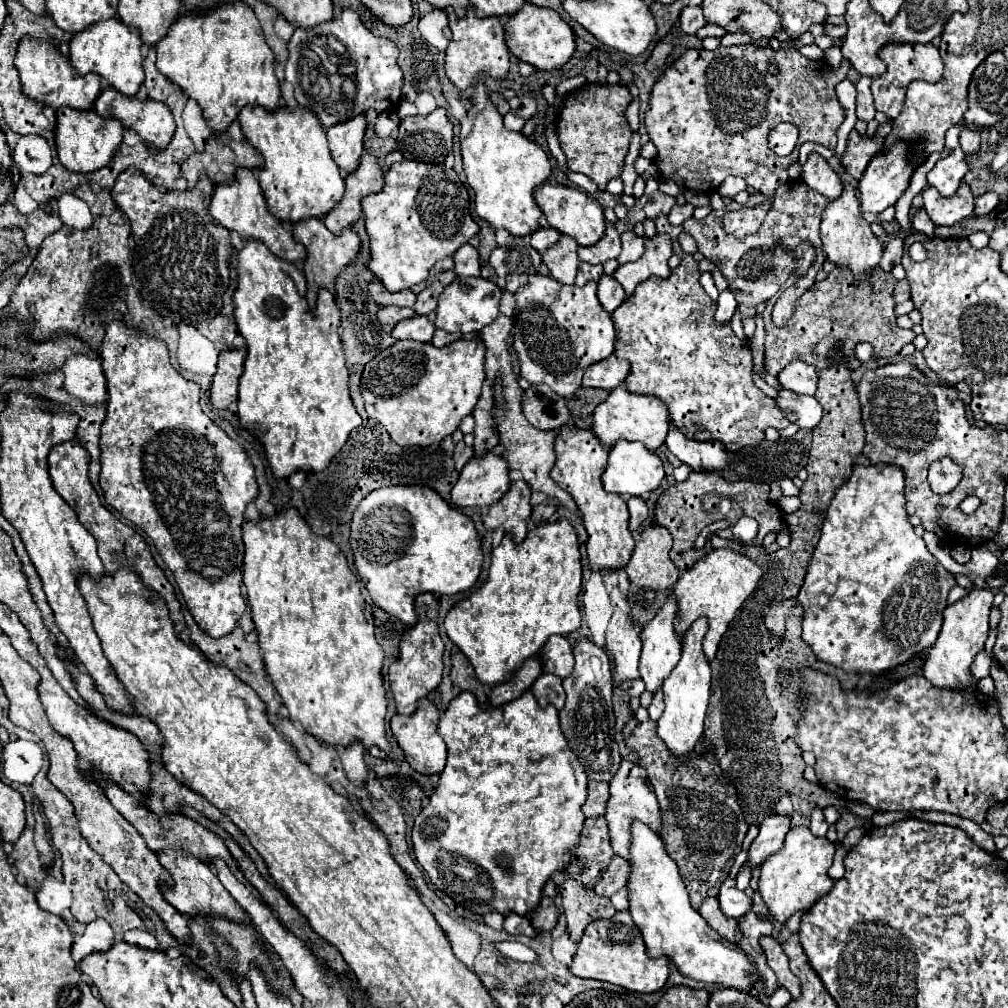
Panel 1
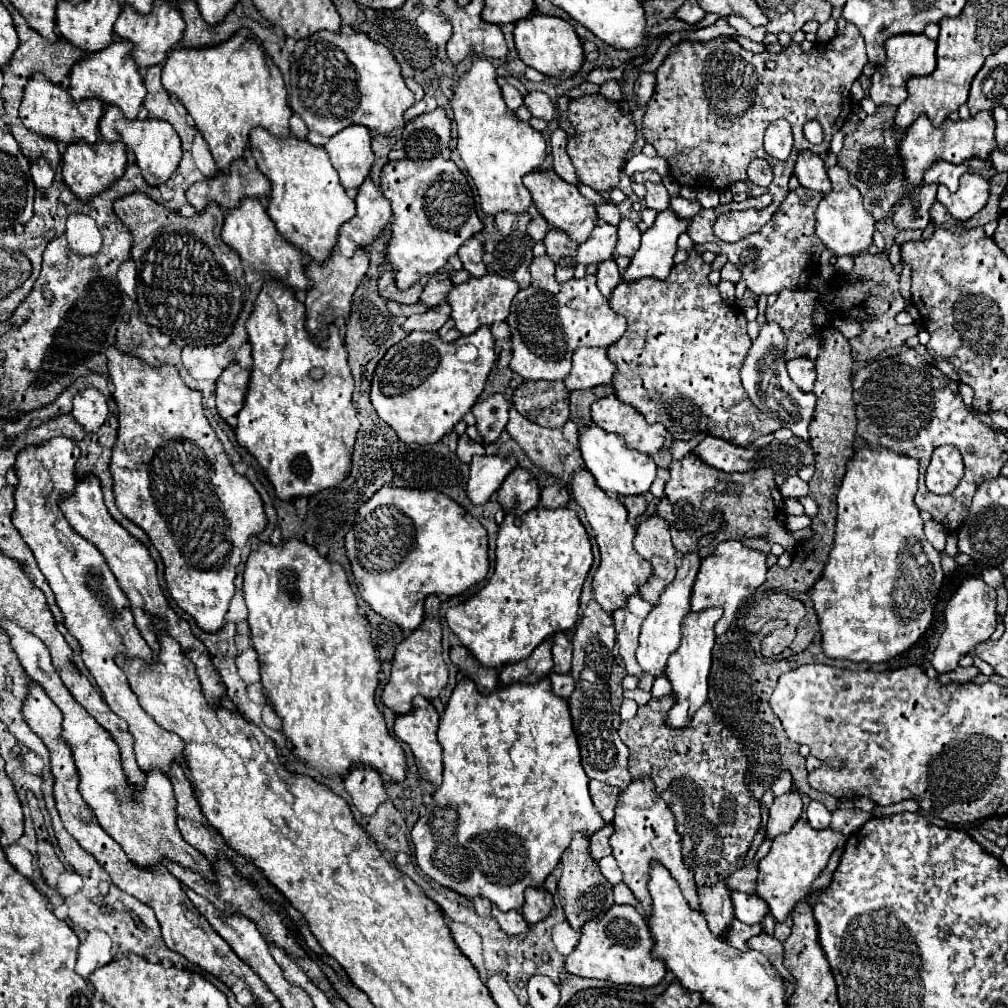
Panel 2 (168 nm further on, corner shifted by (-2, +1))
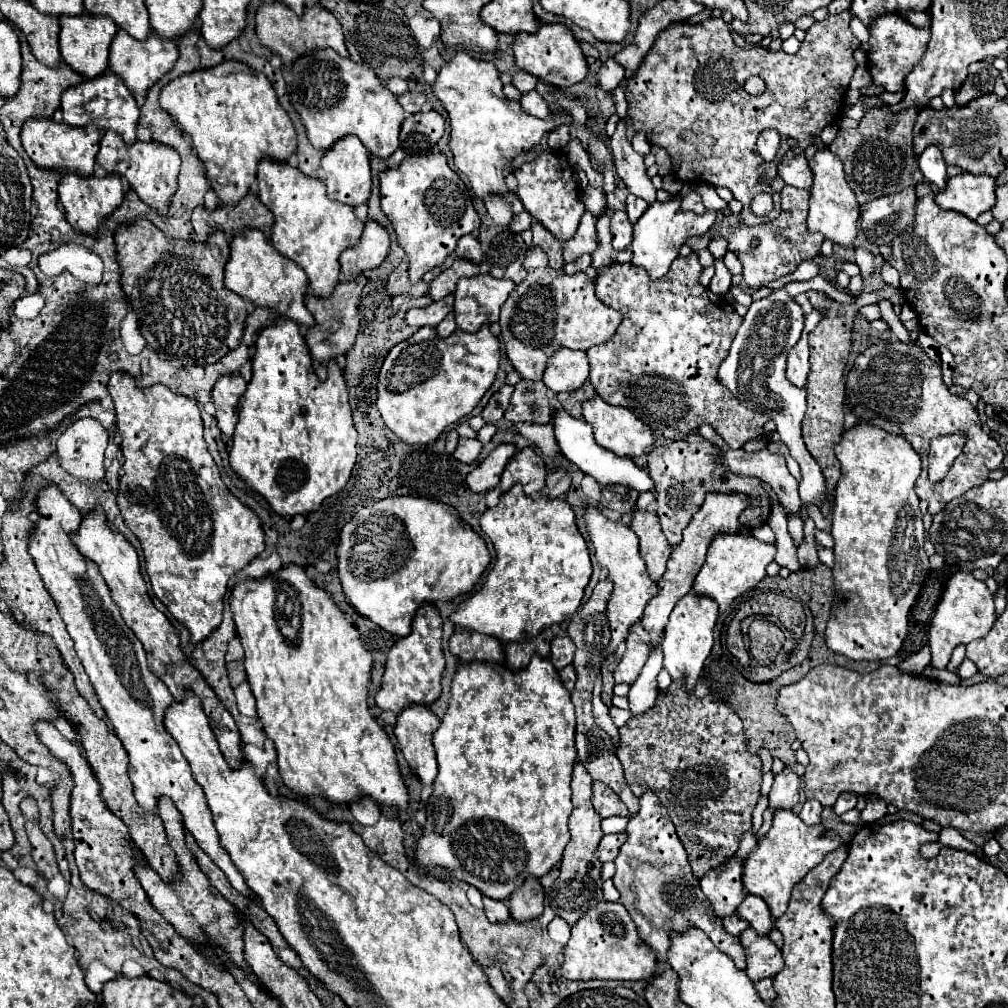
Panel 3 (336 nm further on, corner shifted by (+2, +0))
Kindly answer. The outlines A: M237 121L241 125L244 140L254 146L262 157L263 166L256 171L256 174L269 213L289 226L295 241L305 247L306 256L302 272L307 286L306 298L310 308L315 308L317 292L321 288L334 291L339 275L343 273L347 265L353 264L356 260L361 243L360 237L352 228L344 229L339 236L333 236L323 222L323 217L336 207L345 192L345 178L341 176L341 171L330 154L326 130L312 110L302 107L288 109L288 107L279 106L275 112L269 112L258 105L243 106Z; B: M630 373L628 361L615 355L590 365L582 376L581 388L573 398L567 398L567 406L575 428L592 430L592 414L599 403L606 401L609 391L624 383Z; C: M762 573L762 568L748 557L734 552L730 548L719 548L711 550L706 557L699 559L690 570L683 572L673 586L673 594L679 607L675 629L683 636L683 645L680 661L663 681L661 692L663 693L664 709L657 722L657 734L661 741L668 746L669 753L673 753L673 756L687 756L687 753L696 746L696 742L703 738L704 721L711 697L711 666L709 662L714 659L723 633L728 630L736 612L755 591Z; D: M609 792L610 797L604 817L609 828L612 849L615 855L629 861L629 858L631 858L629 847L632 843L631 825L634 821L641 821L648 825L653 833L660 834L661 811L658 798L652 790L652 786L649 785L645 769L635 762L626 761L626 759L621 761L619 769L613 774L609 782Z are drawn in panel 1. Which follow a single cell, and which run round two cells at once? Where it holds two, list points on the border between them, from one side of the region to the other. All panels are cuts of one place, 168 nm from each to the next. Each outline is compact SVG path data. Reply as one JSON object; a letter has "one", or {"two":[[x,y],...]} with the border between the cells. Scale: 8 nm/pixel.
{"A":{"two":[[322,220],[311,217],[288,225]]},"B":{"two":[[581,388],[598,387],[604,388],[608,392]]},"C":{"two":[[682,635],[703,615],[708,626],[702,639],[702,650],[709,661]]},"D":"one"}

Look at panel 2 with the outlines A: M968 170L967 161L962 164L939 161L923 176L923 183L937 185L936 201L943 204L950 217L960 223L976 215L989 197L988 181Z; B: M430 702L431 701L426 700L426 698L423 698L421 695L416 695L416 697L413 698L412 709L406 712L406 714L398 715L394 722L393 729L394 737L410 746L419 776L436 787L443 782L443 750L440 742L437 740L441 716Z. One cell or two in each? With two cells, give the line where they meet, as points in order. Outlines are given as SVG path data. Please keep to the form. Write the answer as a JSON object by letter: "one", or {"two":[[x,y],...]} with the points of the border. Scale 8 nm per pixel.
{"A":{"two":[[967,172],[960,178],[958,187],[953,192],[942,184],[937,185]]},"B":"one"}

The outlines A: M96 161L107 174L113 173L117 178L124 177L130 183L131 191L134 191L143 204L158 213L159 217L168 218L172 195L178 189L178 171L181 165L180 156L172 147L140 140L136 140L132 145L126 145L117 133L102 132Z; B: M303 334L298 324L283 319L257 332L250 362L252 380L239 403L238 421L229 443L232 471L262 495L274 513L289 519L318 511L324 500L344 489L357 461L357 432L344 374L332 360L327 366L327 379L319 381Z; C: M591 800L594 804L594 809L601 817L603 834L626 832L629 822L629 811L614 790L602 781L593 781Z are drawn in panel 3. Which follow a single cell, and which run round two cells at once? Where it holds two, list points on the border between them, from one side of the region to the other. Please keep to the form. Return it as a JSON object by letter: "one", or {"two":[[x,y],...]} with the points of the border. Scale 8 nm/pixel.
{"A":"one","B":"one","C":{"two":[[628,816],[615,815],[601,819]]}}

